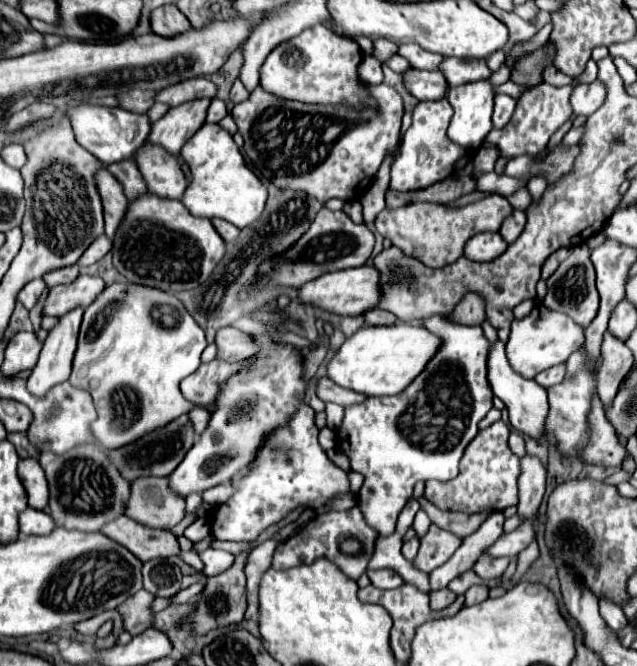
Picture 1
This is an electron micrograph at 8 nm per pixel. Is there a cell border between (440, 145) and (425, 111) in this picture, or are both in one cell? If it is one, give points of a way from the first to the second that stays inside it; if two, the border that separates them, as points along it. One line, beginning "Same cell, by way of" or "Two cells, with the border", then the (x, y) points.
Same cell, by way of (431, 128)

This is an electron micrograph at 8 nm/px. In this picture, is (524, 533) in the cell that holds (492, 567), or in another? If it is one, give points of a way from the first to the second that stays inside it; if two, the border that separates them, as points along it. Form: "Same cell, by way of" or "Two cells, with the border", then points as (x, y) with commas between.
Two cells, with the border (482, 555), (485, 557), (492, 558), (510, 557), (511, 559)

